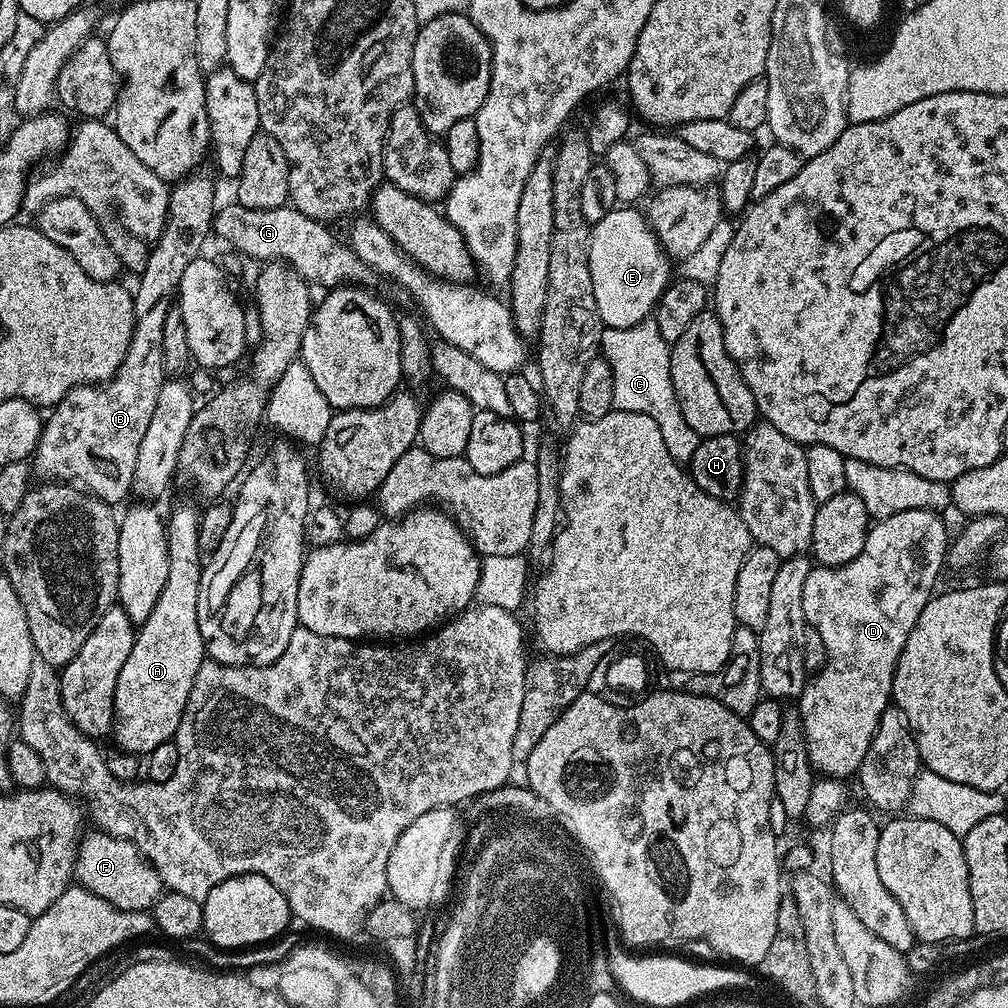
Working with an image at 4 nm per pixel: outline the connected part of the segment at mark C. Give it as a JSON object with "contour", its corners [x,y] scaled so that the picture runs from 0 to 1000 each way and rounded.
{"contour":[[[644,315],[624,325],[600,325],[595,336],[595,349],[607,365],[609,375],[609,395],[607,404],[612,409],[628,409],[629,411],[645,411],[649,419],[653,419],[653,428],[657,430],[657,438],[661,438],[661,446],[665,446],[665,454],[669,454],[677,462],[687,455],[688,446],[692,446],[695,433],[677,415],[673,395],[669,391],[669,379],[665,375],[666,344],[653,331],[650,316]]]}

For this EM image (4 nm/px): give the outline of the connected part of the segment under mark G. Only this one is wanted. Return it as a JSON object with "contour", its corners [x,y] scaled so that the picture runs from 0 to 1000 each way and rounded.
{"contour":[[[229,200],[221,206],[221,204],[213,207],[210,216],[210,230],[218,233],[226,242],[231,242],[236,249],[242,254],[251,254],[254,260],[265,260],[267,258],[280,258],[288,263],[300,277],[306,279],[307,283],[313,284],[317,288],[328,288],[338,284],[365,284],[371,277],[371,271],[367,264],[363,264],[363,260],[359,260],[359,256],[355,256],[355,252],[351,252],[349,243],[337,238],[328,230],[324,221],[308,216],[304,212],[300,212],[300,208],[283,204],[281,206],[273,206],[272,208],[252,208],[240,204],[237,200]]]}

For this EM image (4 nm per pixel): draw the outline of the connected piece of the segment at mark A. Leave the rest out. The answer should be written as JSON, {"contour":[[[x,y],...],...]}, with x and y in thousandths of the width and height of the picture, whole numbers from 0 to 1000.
{"contour":[[[190,500],[177,501],[171,513],[166,513],[165,523],[169,569],[165,569],[165,581],[161,581],[149,613],[134,624],[135,636],[113,685],[113,731],[122,745],[136,748],[145,748],[174,731],[185,704],[185,692],[188,692],[188,681],[192,681],[192,669],[196,669],[204,654],[200,625],[196,625],[196,585],[198,570],[202,568],[196,538],[196,504]]]}

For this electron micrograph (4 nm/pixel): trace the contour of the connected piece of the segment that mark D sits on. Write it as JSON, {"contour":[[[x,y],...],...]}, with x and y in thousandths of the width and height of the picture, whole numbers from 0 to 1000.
{"contour":[[[908,504],[907,506],[895,506],[895,510],[887,510],[878,516],[868,517],[861,525],[861,533],[855,542],[855,550],[851,550],[851,554],[847,554],[830,563],[808,562],[804,565],[804,569],[800,569],[800,581],[796,585],[798,613],[805,622],[812,625],[812,629],[815,629],[815,637],[819,637],[821,652],[817,660],[813,662],[813,666],[809,668],[799,678],[798,687],[792,692],[792,701],[794,703],[798,727],[800,728],[802,751],[804,752],[807,763],[814,771],[836,775],[840,775],[842,773],[841,770],[848,771],[855,760],[855,752],[859,752],[859,744],[863,744],[863,736],[871,724],[871,716],[875,712],[877,705],[882,702],[883,695],[885,694],[887,665],[889,664],[891,653],[895,649],[895,641],[899,641],[899,633],[903,633],[903,625],[907,625],[907,617],[911,617],[911,609],[915,609],[919,597],[925,594],[927,588],[930,586],[929,574],[932,573],[933,566],[938,566],[938,563],[942,528],[940,532],[940,524],[937,521],[937,516],[933,512],[936,511],[924,504]]]}

